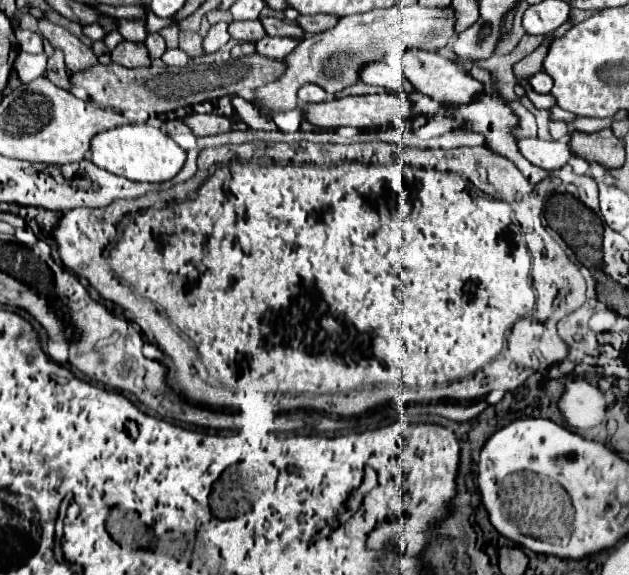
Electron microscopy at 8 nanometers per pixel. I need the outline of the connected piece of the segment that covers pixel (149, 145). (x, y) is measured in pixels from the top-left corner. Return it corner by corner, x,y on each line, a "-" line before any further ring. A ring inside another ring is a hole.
124,124
112,130
104,130
92,138
90,160
116,176
124,176
136,182
164,182
174,178
184,166
186,152
164,132
150,124

